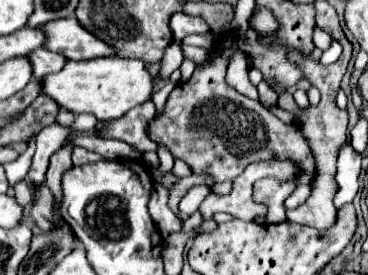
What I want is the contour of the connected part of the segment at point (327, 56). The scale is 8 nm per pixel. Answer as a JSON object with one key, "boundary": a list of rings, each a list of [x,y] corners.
{"boundary":[[[331,40],[331,46],[329,46],[327,50],[323,50],[319,62],[321,62],[321,64],[331,64],[331,62],[335,62],[339,56],[341,56],[341,44],[339,44],[337,40]]]}

